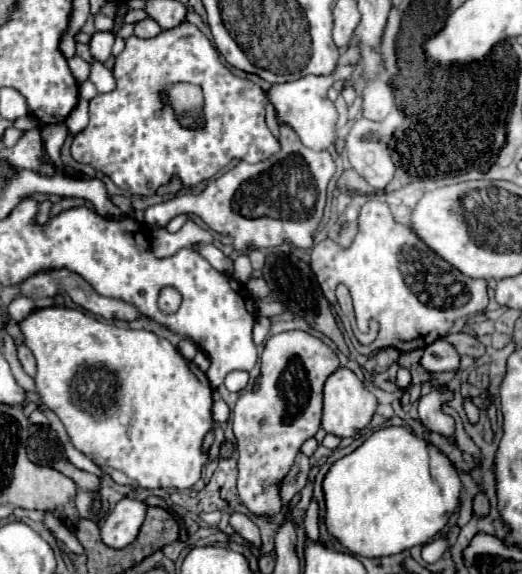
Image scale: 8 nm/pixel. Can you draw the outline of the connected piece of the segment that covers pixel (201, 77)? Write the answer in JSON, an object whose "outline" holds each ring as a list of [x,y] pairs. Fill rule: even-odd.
{"outline":[[[191,23],[183,25],[191,27],[191,33],[185,37],[177,37],[177,27],[161,31],[157,37],[141,39],[129,37],[125,49],[115,57],[113,77],[117,87],[111,93],[99,93],[91,99],[89,107],[89,125],[73,137],[71,157],[79,163],[87,163],[107,175],[117,187],[129,191],[131,195],[155,195],[155,191],[165,185],[173,173],[181,177],[185,187],[197,185],[205,179],[211,179],[219,169],[223,169],[233,159],[243,159],[249,163],[259,163],[279,153],[281,145],[271,135],[265,125],[265,107],[267,97],[253,81],[235,77],[225,65],[211,45],[211,41]],[[179,81],[191,81],[199,85],[205,95],[203,105],[203,127],[187,129],[181,125],[179,117],[169,117],[169,105],[165,99],[165,87],[171,87]]]}

